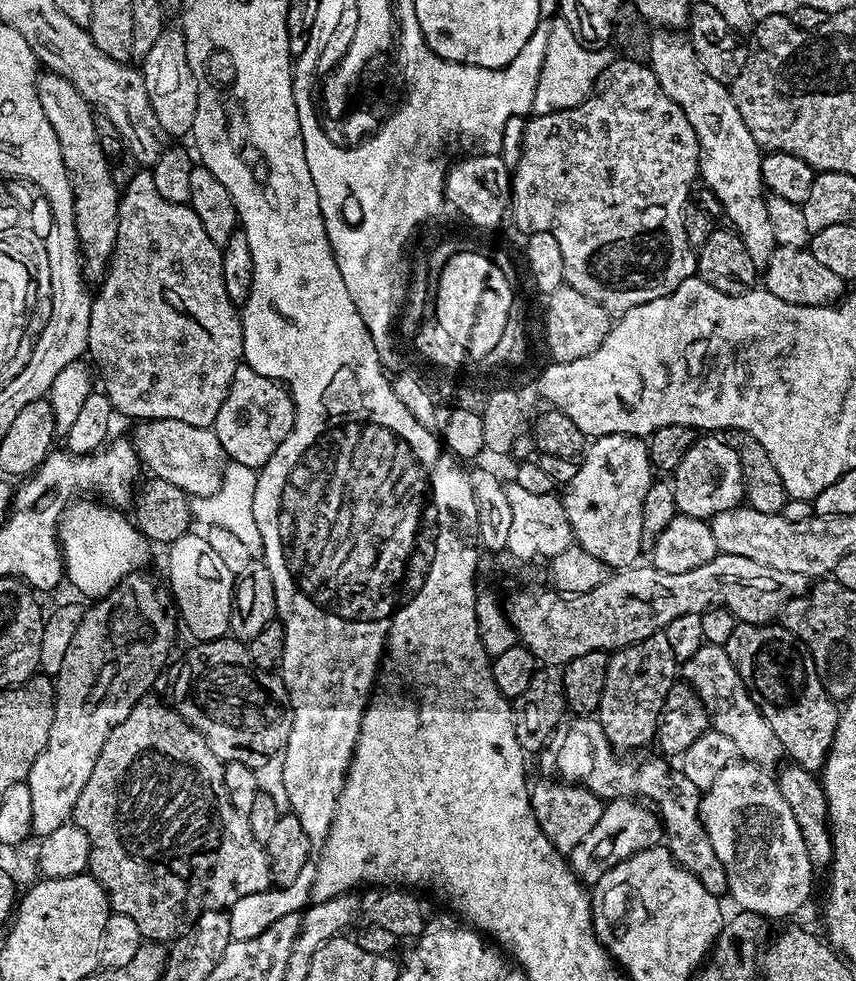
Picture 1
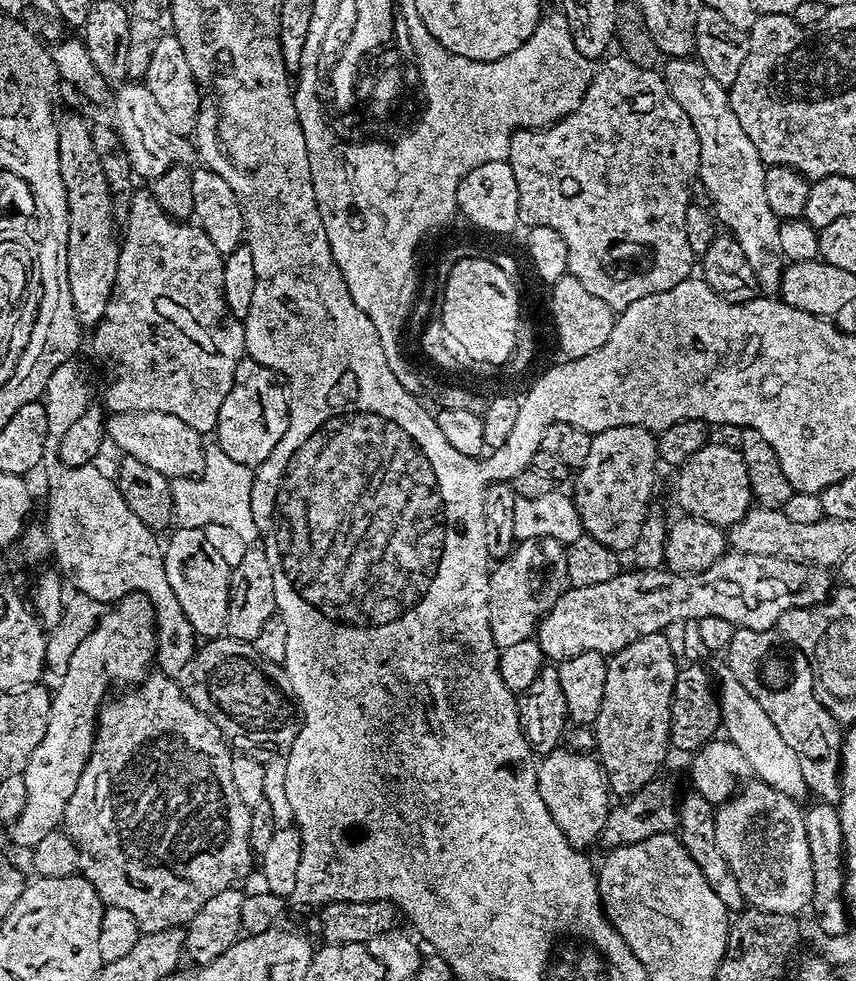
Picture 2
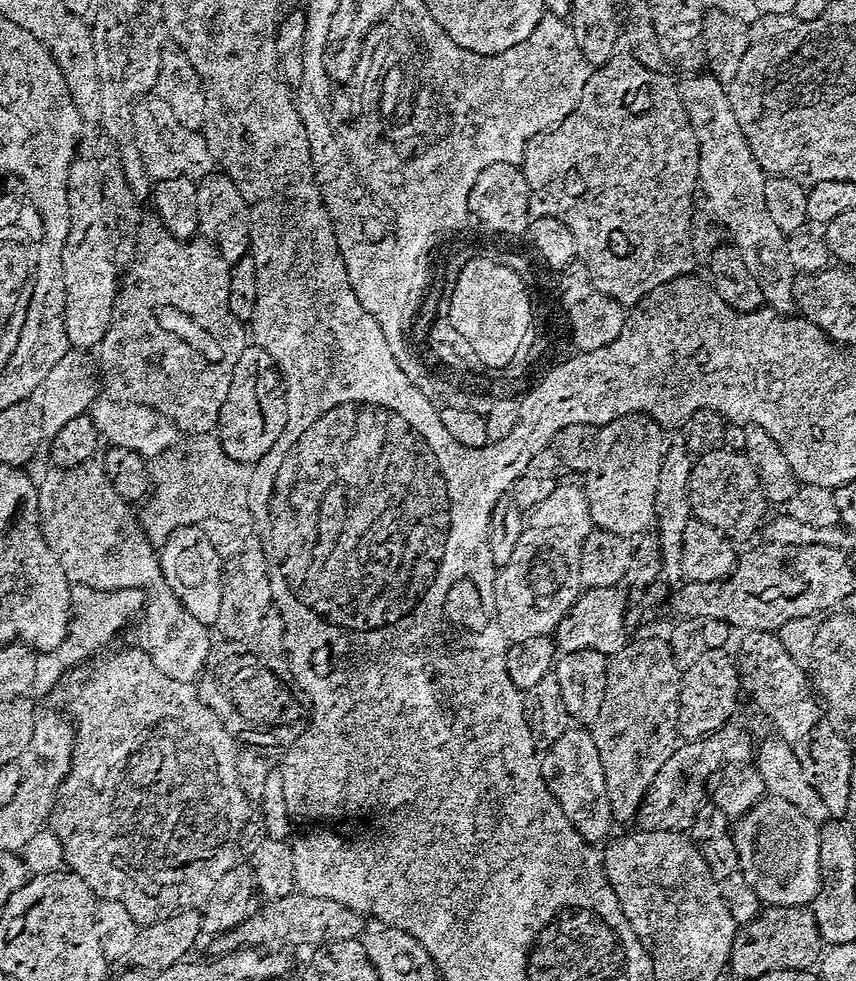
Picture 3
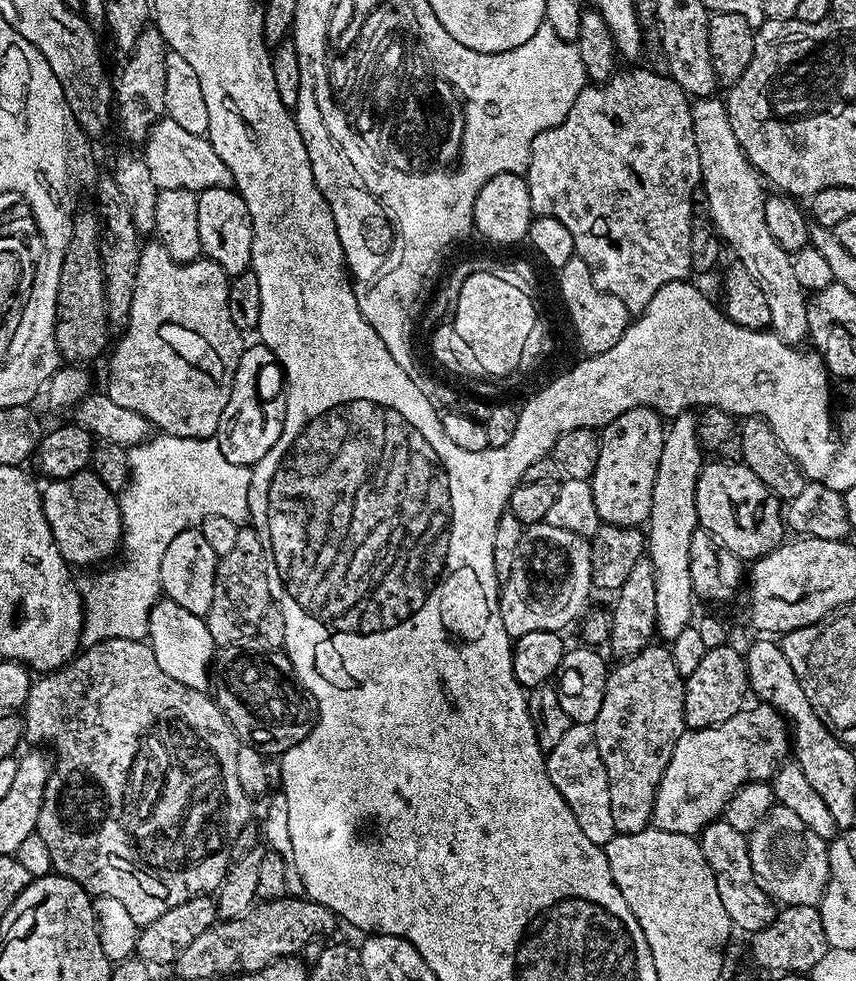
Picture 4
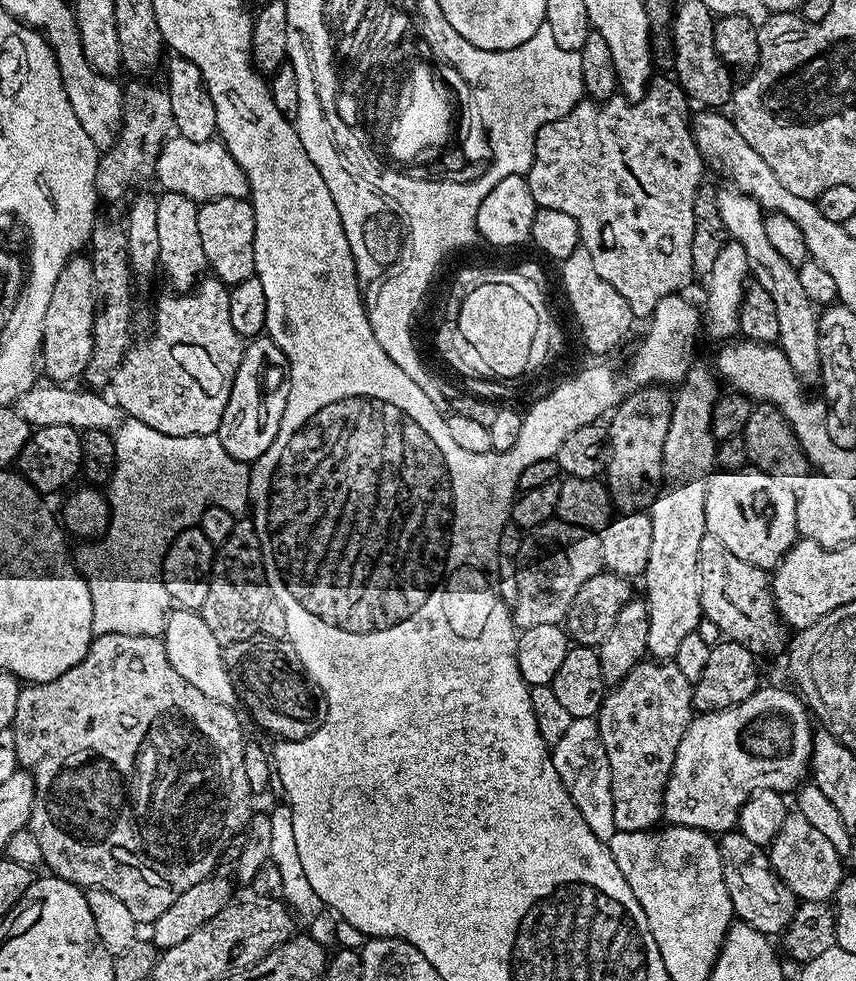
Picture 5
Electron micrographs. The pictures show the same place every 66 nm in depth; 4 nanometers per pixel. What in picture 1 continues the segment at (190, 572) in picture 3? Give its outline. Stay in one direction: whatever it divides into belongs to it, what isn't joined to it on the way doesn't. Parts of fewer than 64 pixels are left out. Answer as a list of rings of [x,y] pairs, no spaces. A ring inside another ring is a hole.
[[[189,534],[167,545],[168,584],[172,587],[172,596],[180,607],[180,616],[184,624],[196,635],[197,641],[218,640],[229,635],[230,610],[232,609],[232,585],[234,574],[221,561],[220,555],[210,546],[207,535]]]

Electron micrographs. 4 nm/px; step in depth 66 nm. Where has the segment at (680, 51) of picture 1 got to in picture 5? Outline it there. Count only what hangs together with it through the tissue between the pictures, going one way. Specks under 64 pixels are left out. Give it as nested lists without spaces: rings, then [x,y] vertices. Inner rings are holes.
[[[731,186],[725,189],[716,200],[716,208],[720,211],[719,223],[723,231],[728,231],[727,235],[736,240],[742,246],[742,250],[746,250],[746,262],[751,279],[758,286],[762,286],[762,290],[766,290],[766,294],[770,294],[770,299],[774,302],[778,314],[778,346],[786,354],[794,374],[799,376],[805,385],[815,385],[820,378],[820,317],[817,305],[813,304],[810,298],[806,298],[806,289],[802,287],[796,273],[797,265],[786,262],[786,258],[782,258],[782,254],[778,254],[778,250],[774,250],[773,244],[770,243],[764,225],[765,213],[760,203],[751,200],[745,192],[737,192]]]

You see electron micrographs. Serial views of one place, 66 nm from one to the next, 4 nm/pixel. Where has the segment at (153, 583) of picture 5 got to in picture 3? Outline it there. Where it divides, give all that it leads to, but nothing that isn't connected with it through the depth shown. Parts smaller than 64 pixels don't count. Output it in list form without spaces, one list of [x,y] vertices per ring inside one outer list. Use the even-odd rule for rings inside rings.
[[[215,435],[197,436],[187,442],[185,448],[169,448],[150,464],[150,495],[143,501],[144,508],[139,509],[138,519],[153,546],[163,546],[174,530],[187,524],[199,526],[206,518],[234,522],[241,530],[253,527],[248,505],[249,465],[227,456]],[[74,584],[71,588],[71,621],[68,623],[67,638],[62,645],[56,648],[54,659],[62,665],[62,668],[75,667],[77,664],[85,663],[90,657],[93,657],[96,650],[101,651],[110,638],[114,637],[126,624],[130,618],[136,617],[143,611],[144,594],[137,588],[115,588],[98,589],[96,587],[86,586],[85,584]]]

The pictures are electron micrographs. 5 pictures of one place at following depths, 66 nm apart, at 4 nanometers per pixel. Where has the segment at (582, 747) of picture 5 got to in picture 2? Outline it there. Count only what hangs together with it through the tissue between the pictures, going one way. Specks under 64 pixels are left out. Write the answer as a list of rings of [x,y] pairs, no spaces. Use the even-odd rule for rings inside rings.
[[[557,746],[549,756],[543,757],[536,765],[536,781],[550,810],[550,818],[562,830],[564,837],[576,848],[588,850],[600,839],[600,832],[606,826],[610,811],[608,781],[604,779],[604,769],[595,755],[575,752],[572,748]]]

